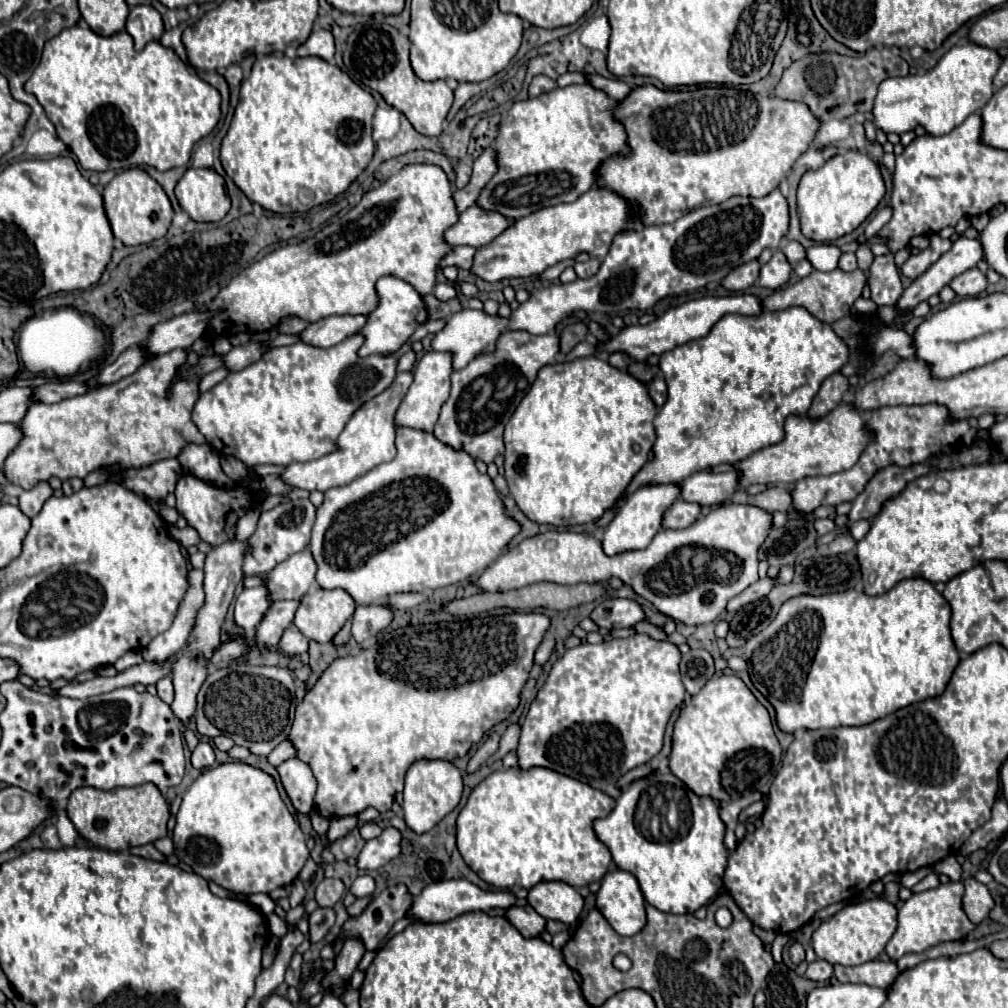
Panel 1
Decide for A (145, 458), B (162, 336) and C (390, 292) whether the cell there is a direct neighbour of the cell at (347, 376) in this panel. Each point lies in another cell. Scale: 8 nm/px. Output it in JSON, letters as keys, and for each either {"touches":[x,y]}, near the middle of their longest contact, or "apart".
{"A":{"touches":[194,422]},"B":"apart","C":{"touches":[374,354]}}

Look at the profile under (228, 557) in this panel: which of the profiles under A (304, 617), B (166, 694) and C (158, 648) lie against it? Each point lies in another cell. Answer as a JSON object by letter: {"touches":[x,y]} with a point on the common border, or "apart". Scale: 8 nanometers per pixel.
{"A":"apart","B":{"touches":[173,688]},"C":{"touches":[194,616]}}

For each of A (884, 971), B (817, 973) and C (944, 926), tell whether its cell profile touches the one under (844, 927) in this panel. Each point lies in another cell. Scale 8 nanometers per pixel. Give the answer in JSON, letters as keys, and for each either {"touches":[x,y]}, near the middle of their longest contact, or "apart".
{"A":{"touches":[854,965]},"B":{"touches":[826,960]},"C":{"touches":[894,930]}}

